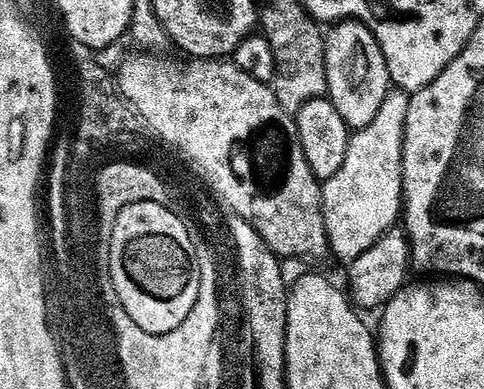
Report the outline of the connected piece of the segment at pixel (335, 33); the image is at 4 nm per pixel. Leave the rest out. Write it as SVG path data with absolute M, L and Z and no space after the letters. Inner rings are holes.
M342 20L331 25L324 37L324 45L328 75L327 99L331 100L334 110L342 114L342 122L346 122L349 130L370 126L393 87L382 46L372 31L356 20Z

